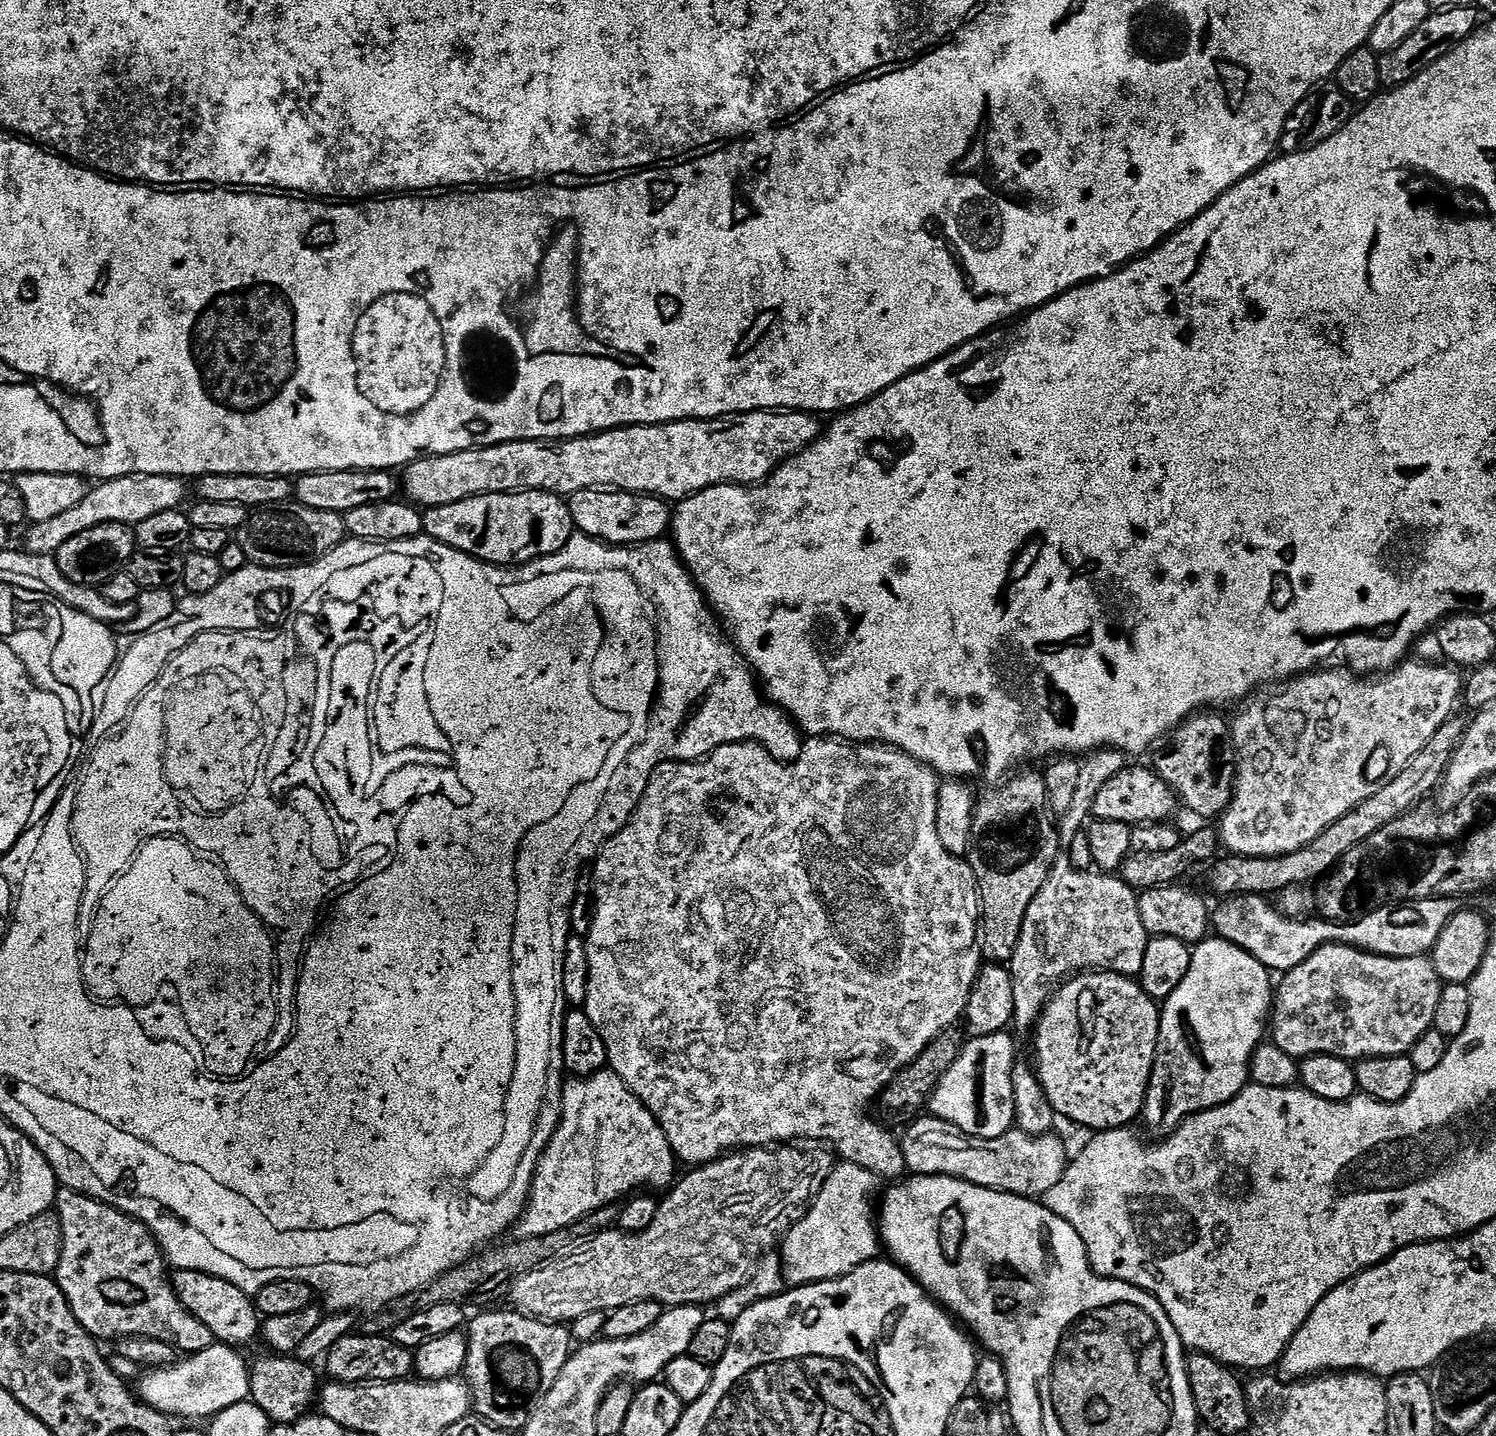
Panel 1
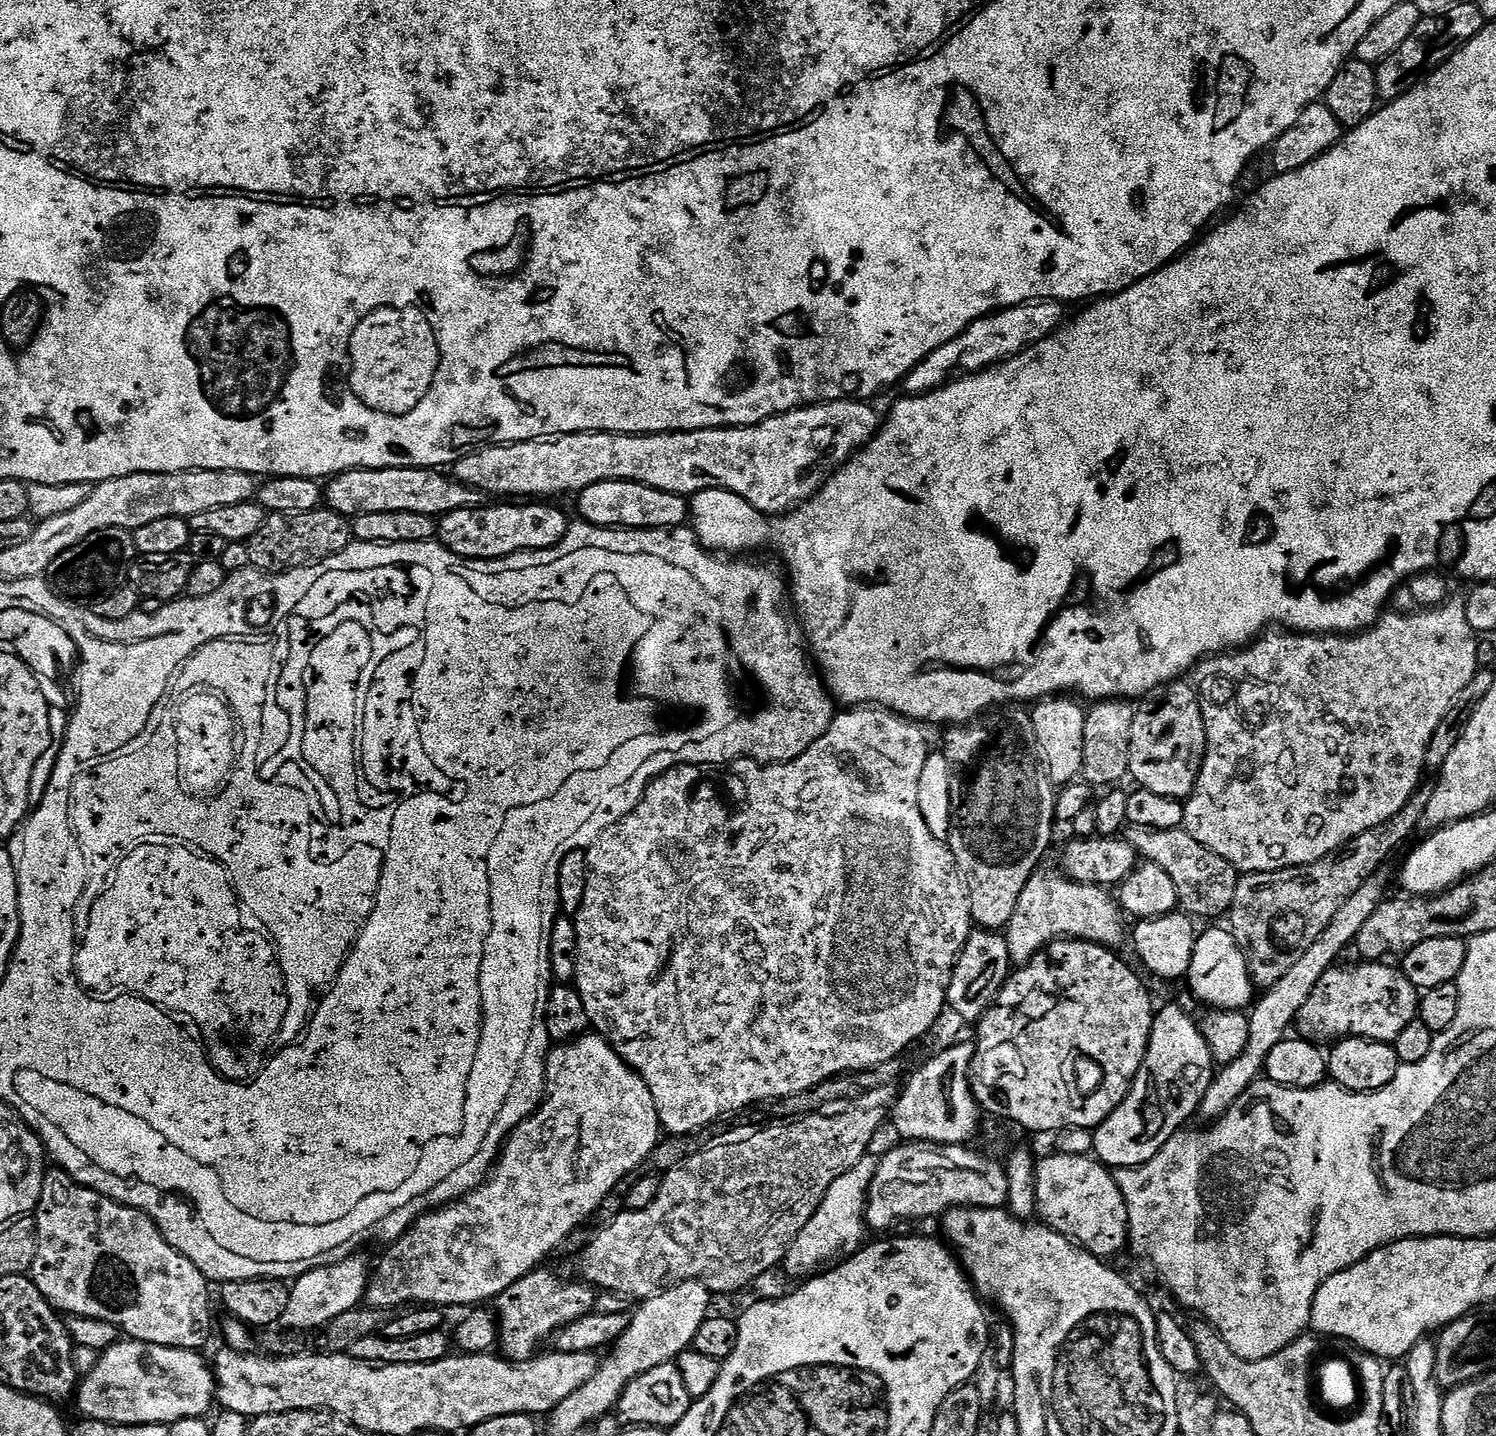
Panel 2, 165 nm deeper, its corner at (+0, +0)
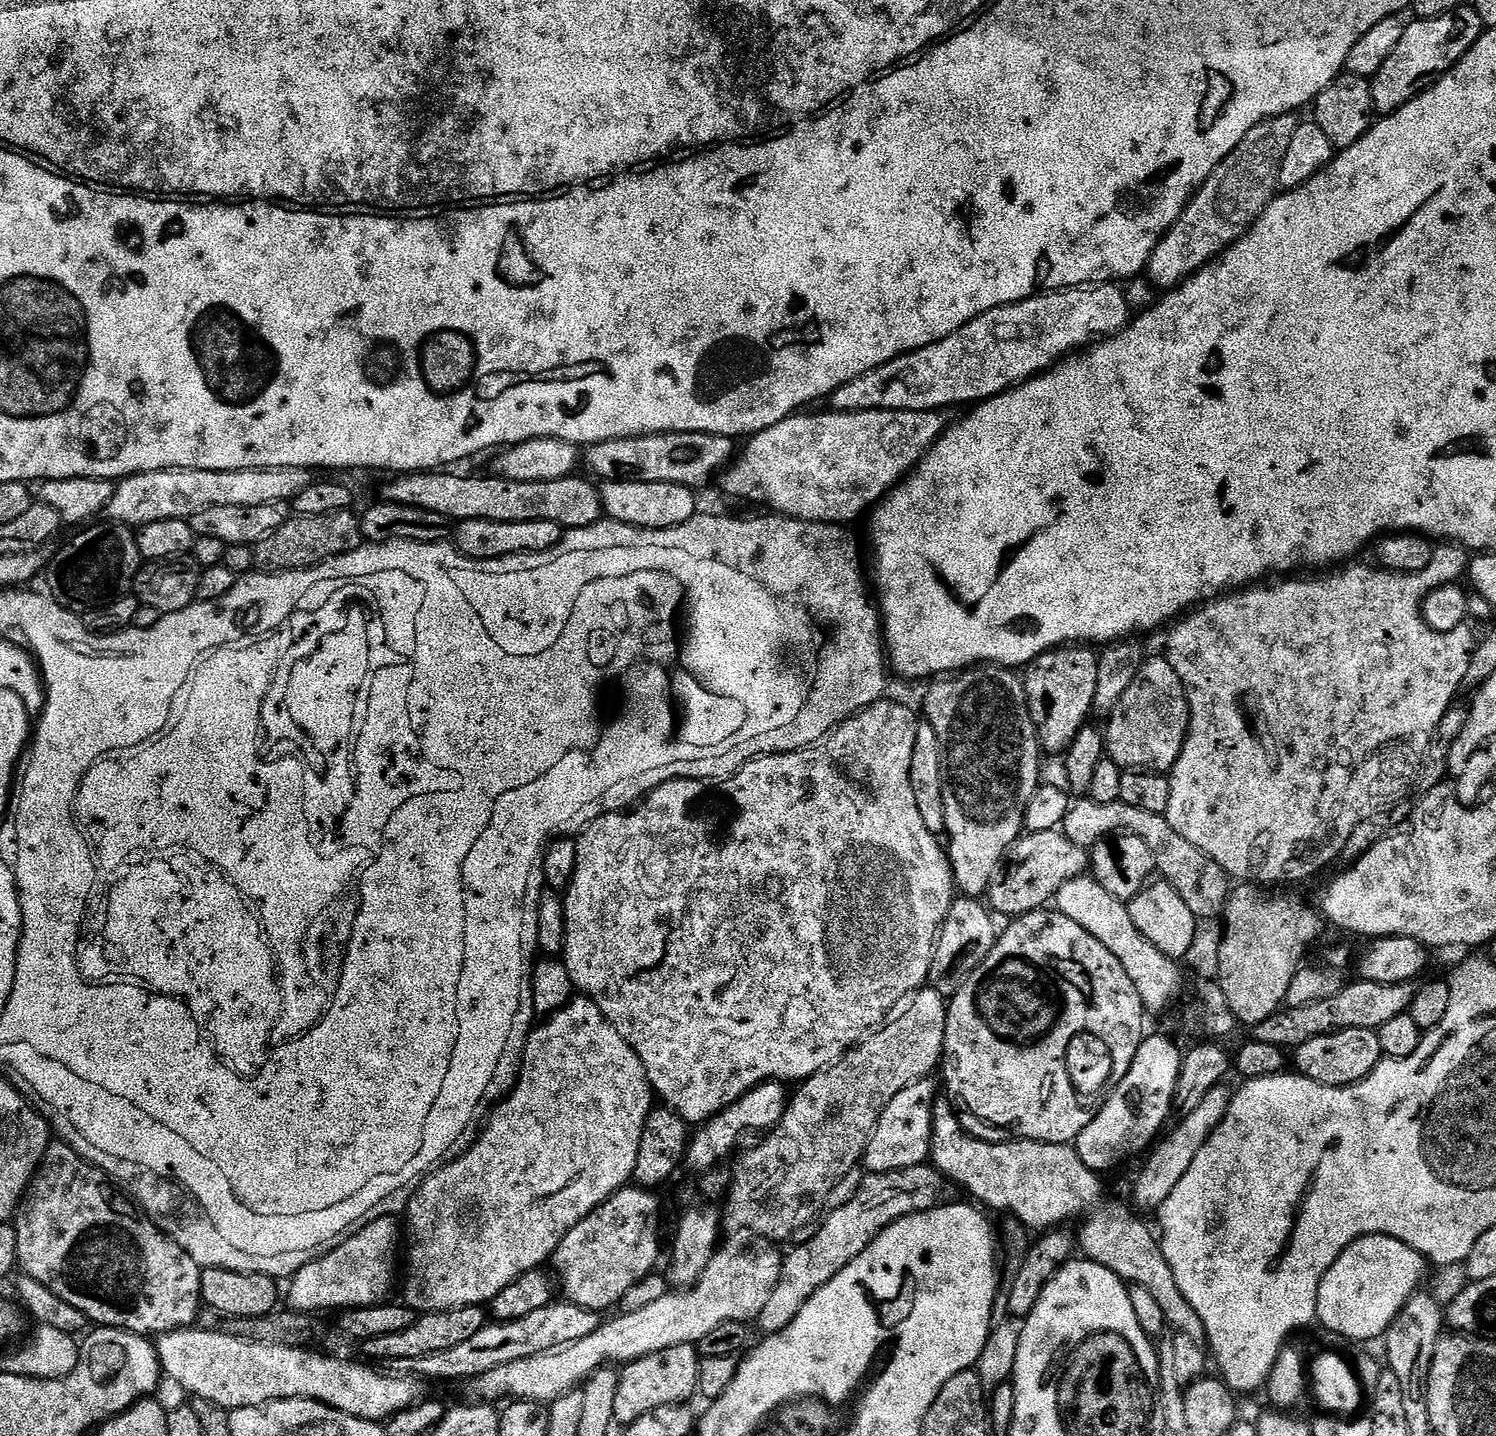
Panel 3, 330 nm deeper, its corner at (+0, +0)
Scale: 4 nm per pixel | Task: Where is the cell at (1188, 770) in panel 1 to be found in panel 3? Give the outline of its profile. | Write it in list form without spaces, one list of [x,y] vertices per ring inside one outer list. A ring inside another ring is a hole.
[[[1163,655],[1145,659],[1142,670],[1138,670],[1138,678],[1134,678],[1130,690],[1126,690],[1107,721],[1107,759],[1122,770],[1171,773],[1184,749],[1191,722],[1188,692],[1182,678],[1178,678],[1178,670],[1174,670]]]

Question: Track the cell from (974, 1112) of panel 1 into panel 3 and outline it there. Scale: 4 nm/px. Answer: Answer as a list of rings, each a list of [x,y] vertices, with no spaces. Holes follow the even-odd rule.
[[[935,1079],[919,1080],[910,1086],[906,1086],[906,1090],[902,1090],[898,1094],[894,1094],[894,1098],[890,1098],[890,1106],[886,1106],[886,1110],[880,1112],[880,1117],[876,1123],[876,1128],[872,1132],[872,1137],[868,1139],[868,1145],[864,1151],[862,1161],[863,1167],[868,1167],[867,1171],[872,1174],[882,1172],[897,1172],[898,1170],[906,1170],[913,1168],[919,1164],[925,1163],[932,1154],[932,1115],[936,1109],[936,1101],[938,1093],[936,1093]]]

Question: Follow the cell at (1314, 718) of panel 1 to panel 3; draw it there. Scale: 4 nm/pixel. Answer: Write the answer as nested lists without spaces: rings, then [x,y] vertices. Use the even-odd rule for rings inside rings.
[[[1441,543],[1430,560],[1430,566],[1414,574],[1389,572],[1387,568],[1371,568],[1368,564],[1356,563],[1360,562],[1348,562],[1323,574],[1308,574],[1305,580],[1280,578],[1277,584],[1264,582],[1259,586],[1221,594],[1201,603],[1167,629],[1166,658],[1170,666],[1178,670],[1178,678],[1182,678],[1188,692],[1192,722],[1182,754],[1170,773],[1170,806],[1166,815],[1170,826],[1174,826],[1186,842],[1191,842],[1193,846],[1198,846],[1198,850],[1214,858],[1214,862],[1218,862],[1218,866],[1222,866],[1233,881],[1251,882],[1257,886],[1292,884],[1295,880],[1310,879],[1336,855],[1340,856],[1360,823],[1375,821],[1380,816],[1379,812],[1403,802],[1404,795],[1412,788],[1416,771],[1421,771],[1424,755],[1436,737],[1438,724],[1453,707],[1455,700],[1452,699],[1459,694],[1460,687],[1465,687],[1474,651],[1472,629],[1465,626],[1449,632],[1435,632],[1424,620],[1424,600],[1445,584],[1457,583],[1461,579],[1459,576],[1467,573],[1469,549],[1462,544]]]

